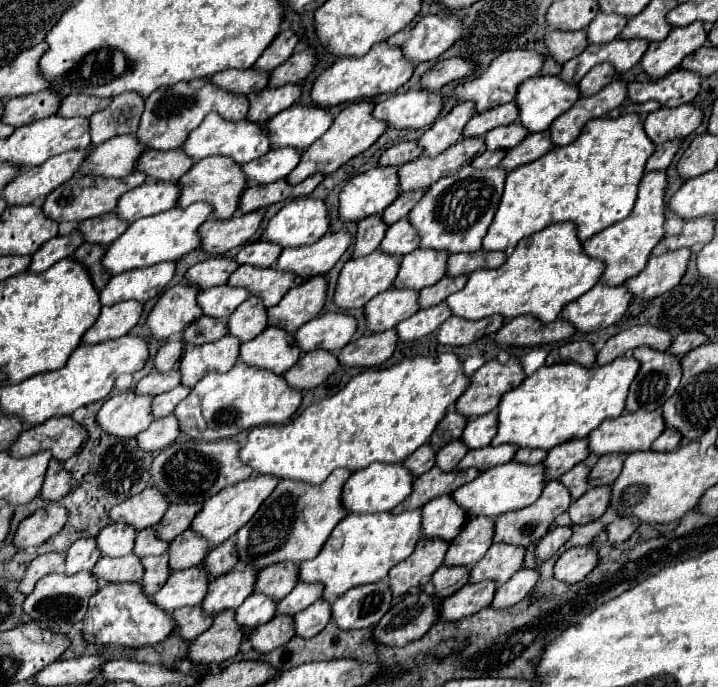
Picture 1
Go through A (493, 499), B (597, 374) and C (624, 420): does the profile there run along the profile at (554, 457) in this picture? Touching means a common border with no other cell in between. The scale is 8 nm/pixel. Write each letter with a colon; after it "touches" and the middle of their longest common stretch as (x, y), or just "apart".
A: touches (544, 471)
B: touches (567, 441)
C: touches (588, 445)

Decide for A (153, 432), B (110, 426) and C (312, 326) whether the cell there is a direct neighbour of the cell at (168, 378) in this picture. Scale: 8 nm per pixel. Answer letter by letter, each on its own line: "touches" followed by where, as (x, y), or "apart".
A: apart
B: touches (141, 393)
C: apart

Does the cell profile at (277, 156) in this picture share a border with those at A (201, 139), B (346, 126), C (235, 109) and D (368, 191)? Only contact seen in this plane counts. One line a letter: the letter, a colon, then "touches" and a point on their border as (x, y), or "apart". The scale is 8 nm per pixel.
A: touches (256, 158)
B: touches (296, 166)
C: apart
D: apart

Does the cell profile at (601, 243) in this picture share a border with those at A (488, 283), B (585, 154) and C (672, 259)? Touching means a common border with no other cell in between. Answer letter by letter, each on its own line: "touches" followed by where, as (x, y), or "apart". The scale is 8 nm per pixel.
A: touches (595, 258)
B: touches (621, 219)
C: touches (638, 272)

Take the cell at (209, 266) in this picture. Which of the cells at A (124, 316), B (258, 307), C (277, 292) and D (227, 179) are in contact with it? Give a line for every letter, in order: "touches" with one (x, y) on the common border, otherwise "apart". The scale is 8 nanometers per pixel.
A: apart
B: apart
C: touches (232, 272)
D: apart

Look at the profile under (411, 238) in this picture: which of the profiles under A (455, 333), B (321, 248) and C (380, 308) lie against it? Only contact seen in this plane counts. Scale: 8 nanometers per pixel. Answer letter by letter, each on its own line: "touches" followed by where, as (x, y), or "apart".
A: apart
B: apart
C: apart

